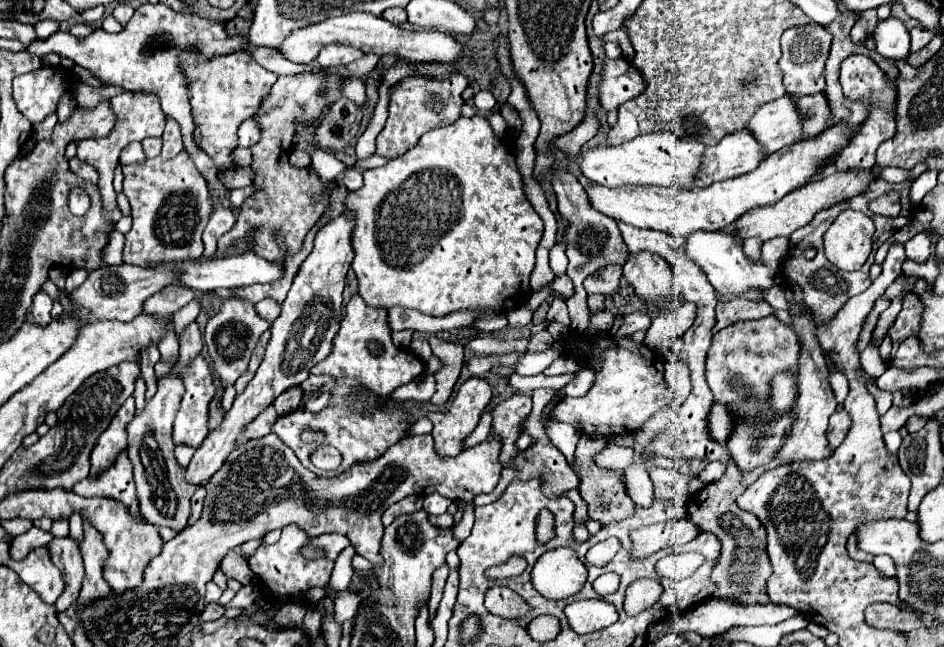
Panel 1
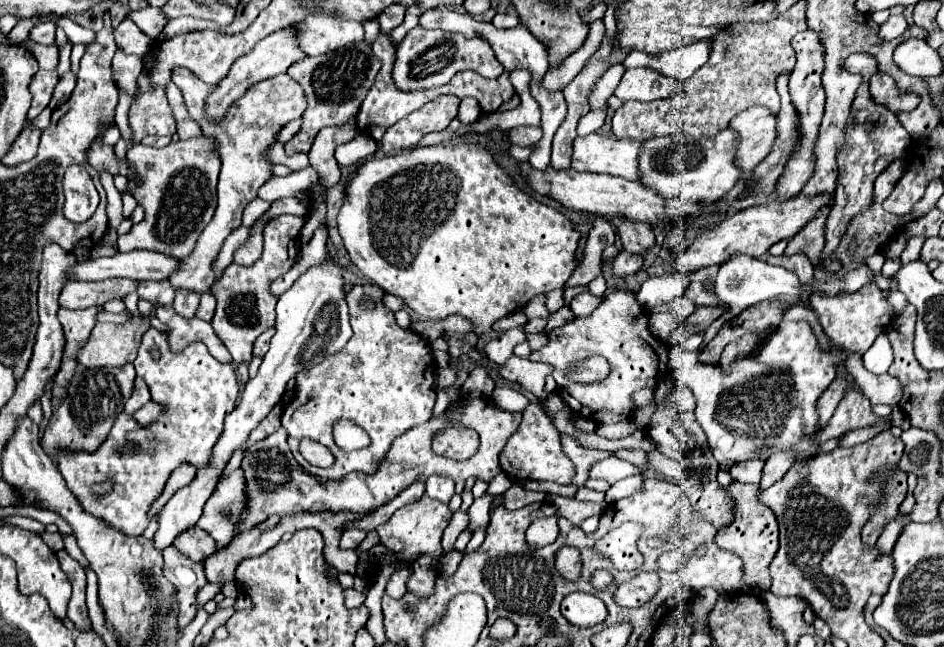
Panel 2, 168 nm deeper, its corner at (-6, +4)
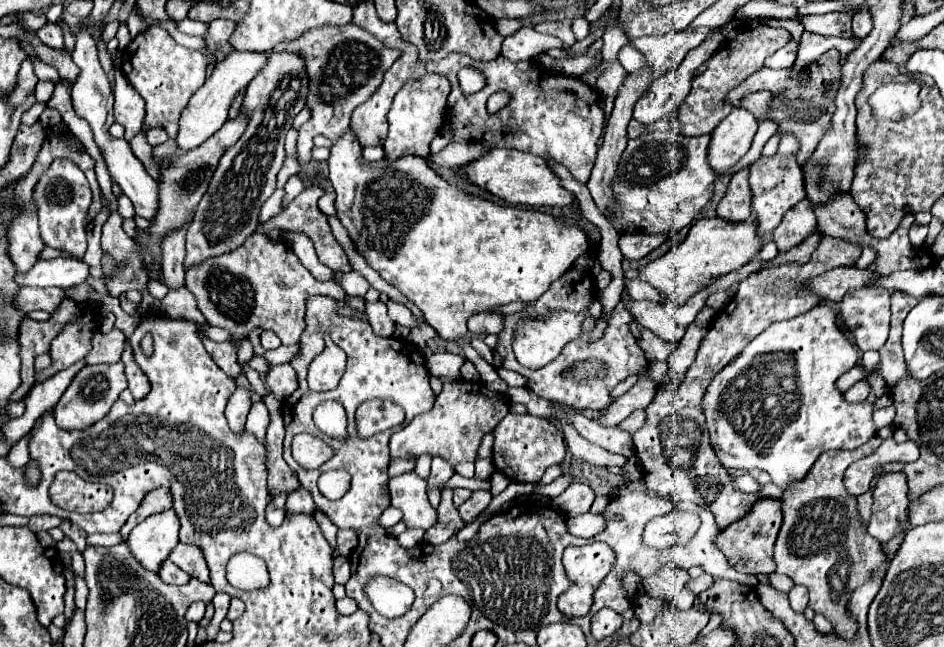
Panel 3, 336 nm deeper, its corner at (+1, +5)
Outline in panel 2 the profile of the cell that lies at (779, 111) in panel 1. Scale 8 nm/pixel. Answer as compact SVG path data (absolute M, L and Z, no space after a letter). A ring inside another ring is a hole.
M755 105L739 113L731 121L731 127L739 133L739 167L743 167L745 173L753 173L775 143L777 119L767 107Z

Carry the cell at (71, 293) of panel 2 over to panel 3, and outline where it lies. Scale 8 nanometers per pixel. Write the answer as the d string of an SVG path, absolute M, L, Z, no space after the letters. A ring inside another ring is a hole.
M18 288L14 306L24 314L30 314L32 310L54 312L62 300L64 290L60 288Z

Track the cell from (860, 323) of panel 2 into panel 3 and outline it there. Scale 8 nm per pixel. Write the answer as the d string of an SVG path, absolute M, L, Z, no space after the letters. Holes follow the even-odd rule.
M862 288L847 292L839 303L840 316L856 338L856 346L866 350L880 350L888 338L890 328L890 292L884 288Z

